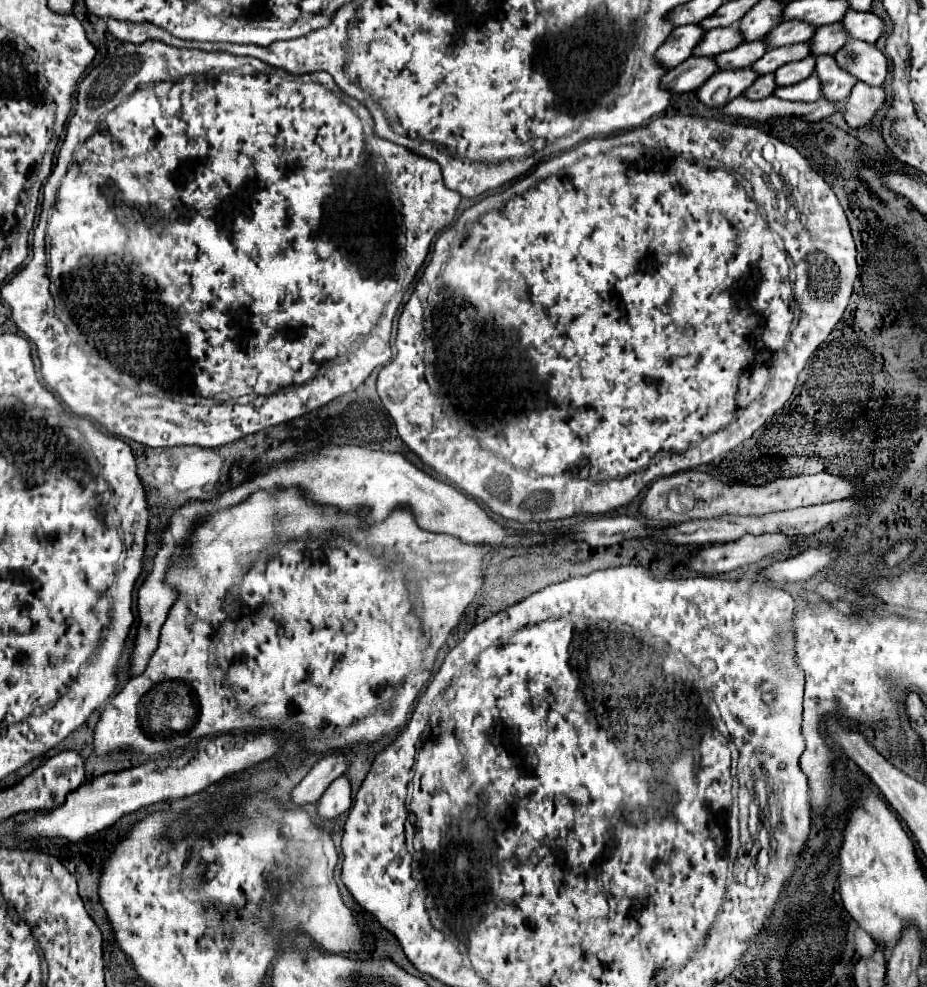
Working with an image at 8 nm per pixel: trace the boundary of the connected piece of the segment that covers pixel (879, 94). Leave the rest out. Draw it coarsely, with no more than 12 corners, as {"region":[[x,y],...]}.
{"region":[[858,82],[846,100],[852,128],[872,122],[886,102],[882,88]]}

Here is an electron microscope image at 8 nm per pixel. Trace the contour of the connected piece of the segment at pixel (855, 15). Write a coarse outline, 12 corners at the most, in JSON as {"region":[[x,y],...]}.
{"region":[[848,10],[846,32],[864,42],[884,34],[884,22],[872,12]]}

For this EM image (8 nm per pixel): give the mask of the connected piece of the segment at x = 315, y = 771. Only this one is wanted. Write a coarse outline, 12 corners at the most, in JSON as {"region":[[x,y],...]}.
{"region":[[324,756],[292,790],[302,806],[316,802],[348,770],[348,756]]}

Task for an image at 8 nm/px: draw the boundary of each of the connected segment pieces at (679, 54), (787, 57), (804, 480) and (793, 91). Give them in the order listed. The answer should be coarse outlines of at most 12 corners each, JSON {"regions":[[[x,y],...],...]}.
{"regions":[[[678,26],[660,46],[658,60],[674,68],[688,60],[706,34]],[[810,42],[770,48],[752,68],[776,72],[812,56]],[[704,472],[658,478],[652,524],[766,514],[850,498],[834,474],[726,486]],[[816,74],[774,92],[782,100],[814,102],[822,98]]]}

